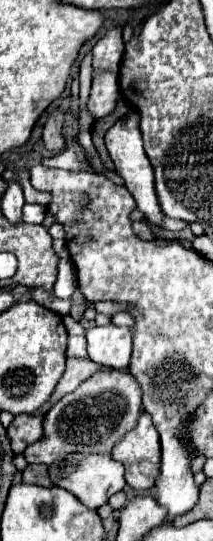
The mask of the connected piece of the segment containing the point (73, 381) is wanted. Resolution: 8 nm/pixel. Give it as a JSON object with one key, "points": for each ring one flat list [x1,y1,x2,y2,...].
{"points":[[68,359,66,361,66,371,64,371,64,375,58,381,56,393,52,393,52,401,48,405,44,405,44,409,38,409,32,415,44,415,66,393,72,393,84,379,88,379,92,373,96,373,96,369,100,369,100,365,98,363,92,363,90,359]]}

